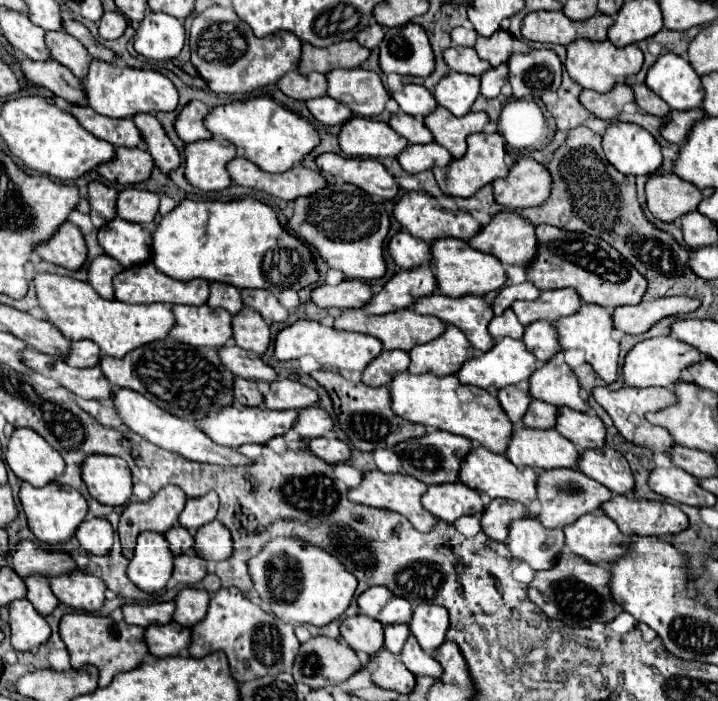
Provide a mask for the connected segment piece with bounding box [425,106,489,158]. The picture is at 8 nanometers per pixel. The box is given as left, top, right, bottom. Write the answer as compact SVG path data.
M443 106L431 112L425 118L425 126L431 130L437 144L447 148L453 158L463 158L467 152L467 136L475 132L483 132L485 124L489 124L489 116L485 112L469 112L467 116L451 116Z

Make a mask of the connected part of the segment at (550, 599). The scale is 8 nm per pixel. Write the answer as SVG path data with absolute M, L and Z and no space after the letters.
M563 552L557 556L557 562L551 568L535 572L535 578L527 586L527 594L529 600L537 604L549 618L561 620L567 626L581 628L591 626L593 622L609 622L621 612L621 606L615 604L611 598L607 582L609 582L607 568L591 564L581 556Z

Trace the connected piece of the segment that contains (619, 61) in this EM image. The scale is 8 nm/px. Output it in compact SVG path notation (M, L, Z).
M575 40L567 46L567 62L565 68L579 86L595 92L609 92L617 82L623 82L629 76L635 76L643 66L643 52L633 44L627 48L615 48L609 40L591 42L591 40Z

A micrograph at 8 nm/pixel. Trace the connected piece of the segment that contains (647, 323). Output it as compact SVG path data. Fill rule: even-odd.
M687 296L659 298L653 302L641 300L637 306L617 306L613 308L613 326L625 334L641 334L647 332L657 320L681 312L691 312L699 306L699 300L691 300Z

